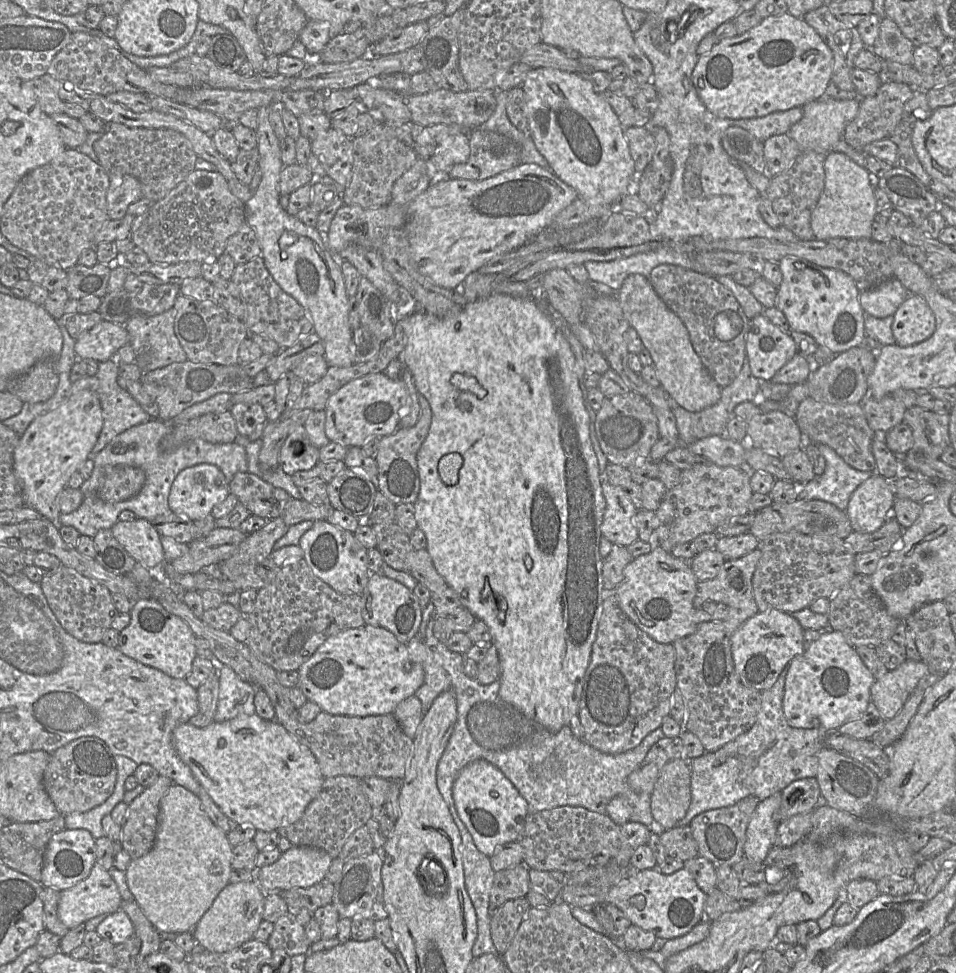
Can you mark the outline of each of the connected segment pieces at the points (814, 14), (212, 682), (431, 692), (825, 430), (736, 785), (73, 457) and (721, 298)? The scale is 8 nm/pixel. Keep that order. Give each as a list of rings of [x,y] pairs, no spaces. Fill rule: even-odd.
[[[828,3],[808,12],[803,18],[828,45],[833,54],[833,70],[831,81],[841,90],[855,90],[850,74],[854,66],[856,55],[865,48],[857,27],[838,20],[829,10]]]
[[[216,669],[196,690],[199,712],[188,723],[196,727],[207,727],[214,721],[217,709],[219,671]]]
[[[436,615],[429,620],[424,637],[415,635],[408,643],[410,656],[424,670],[423,684],[414,695],[421,701],[422,717],[433,701],[444,691],[452,691],[457,704],[457,721],[447,747],[439,761],[436,783],[461,836],[461,855],[465,887],[477,916],[477,938],[472,955],[497,954],[491,938],[491,916],[488,912],[495,871],[490,858],[475,846],[473,838],[460,820],[452,795],[454,781],[469,763],[483,759],[496,766],[528,802],[529,814],[560,806],[580,806],[597,813],[606,813],[607,804],[616,796],[626,797],[632,806],[631,822],[639,822],[658,835],[664,830],[651,813],[651,794],[636,793],[628,785],[628,776],[643,762],[650,748],[665,737],[659,727],[649,733],[632,750],[620,754],[605,754],[576,738],[569,726],[550,732],[529,719],[500,698],[500,678],[489,685],[481,685],[464,673],[465,656],[450,651],[434,635]]]
[[[808,396],[799,403],[795,421],[812,443],[829,446],[854,469],[876,472],[876,460],[871,448],[875,431],[868,425],[862,403],[835,405],[818,402]]]
[[[789,664],[781,671],[776,682],[768,689],[761,691],[761,704],[755,724],[746,733],[738,736],[733,741],[725,744],[715,752],[691,759],[691,803],[685,816],[677,826],[689,825],[692,819],[702,812],[733,806],[738,801],[748,796],[755,796],[760,801],[776,792],[781,792],[791,782],[803,778],[816,778],[818,770],[818,751],[824,746],[824,737],[837,731],[819,729],[794,728],[788,725],[783,713],[783,686]]]
[[[81,390],[65,401],[56,409],[47,412],[32,421],[14,452],[14,471],[21,482],[23,489],[24,507],[37,510],[43,518],[50,520],[57,529],[63,525],[60,523],[62,514],[59,506],[59,494],[68,486],[71,476],[80,472],[80,468],[90,458],[90,453],[97,442],[103,427],[102,408],[97,394],[91,390]]]
[[[661,264],[647,278],[656,294],[684,323],[702,364],[721,387],[739,375],[746,359],[746,336],[750,320],[732,292],[710,275],[673,264]]]

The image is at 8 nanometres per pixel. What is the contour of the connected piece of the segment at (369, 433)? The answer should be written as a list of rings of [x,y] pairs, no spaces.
[[[384,373],[368,374],[350,381],[329,397],[324,409],[325,432],[330,442],[345,447],[362,447],[367,441],[380,440],[382,437],[393,434],[398,429],[402,412],[406,408],[407,388],[401,378],[391,379]]]

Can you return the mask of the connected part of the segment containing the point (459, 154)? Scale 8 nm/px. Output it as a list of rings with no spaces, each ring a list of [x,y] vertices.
[[[458,133],[445,137],[429,158],[438,174],[448,176],[451,168],[468,160],[470,155],[469,133]]]

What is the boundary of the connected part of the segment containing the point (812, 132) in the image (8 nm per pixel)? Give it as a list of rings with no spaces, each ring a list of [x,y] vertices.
[[[860,99],[814,100],[805,104],[802,118],[788,135],[802,151],[828,154],[842,139],[846,126],[856,117]]]

